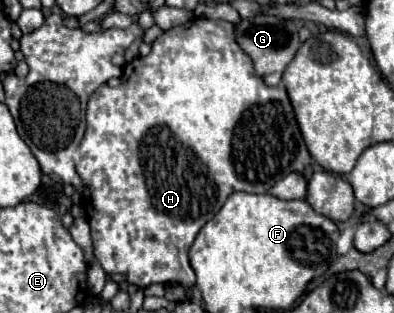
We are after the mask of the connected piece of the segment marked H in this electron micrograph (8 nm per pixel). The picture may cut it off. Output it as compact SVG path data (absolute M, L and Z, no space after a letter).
M197 18L191 26L175 26L167 30L161 38L153 42L153 50L149 56L139 56L131 64L123 68L121 84L117 88L111 88L103 84L87 104L87 132L79 146L79 150L73 156L77 174L83 180L83 208L89 218L91 226L91 238L93 238L93 250L95 258L103 266L103 270L111 274L123 274L129 284L135 284L139 288L147 288L149 284L181 284L185 288L195 286L195 272L189 264L187 252L197 236L197 232L221 210L223 202L233 192L253 192L253 194L265 194L271 190L279 178L291 174L291 172L303 172L311 164L311 156L305 148L303 136L299 132L299 124L295 120L287 90L283 86L267 86L261 78L253 74L253 64L249 56L237 46L233 40L233 24L219 20L213 24L213 20Z

